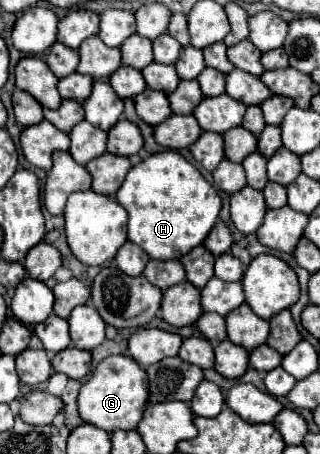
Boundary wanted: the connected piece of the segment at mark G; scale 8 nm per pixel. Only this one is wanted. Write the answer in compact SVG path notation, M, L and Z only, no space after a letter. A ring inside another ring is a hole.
M124 354L108 356L98 364L90 380L80 388L78 412L84 422L94 424L110 434L114 430L136 430L138 422L142 420L146 400L148 400L148 388L146 388L144 368L130 356ZM108 424L120 424L120 426L108 426Z

